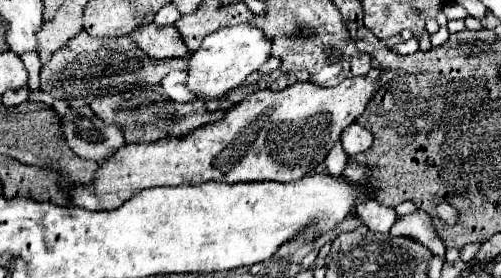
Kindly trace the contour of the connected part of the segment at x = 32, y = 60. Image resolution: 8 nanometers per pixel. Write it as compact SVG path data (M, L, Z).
M25 53L21 55L23 63L25 63L25 69L29 73L29 89L31 91L39 91L41 83L39 83L39 71L41 71L41 61L39 61L39 55L37 53Z

